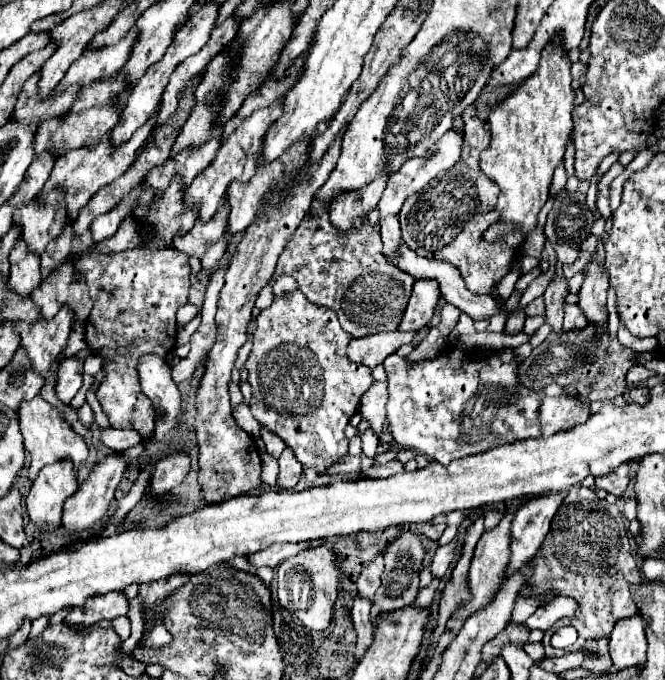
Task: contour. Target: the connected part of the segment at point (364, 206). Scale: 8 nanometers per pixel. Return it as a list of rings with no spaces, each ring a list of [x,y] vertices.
[[[382,173],[370,185],[366,185],[362,189],[336,195],[330,201],[330,221],[334,223],[334,227],[338,227],[340,231],[358,227],[364,213],[368,213],[370,209],[374,209],[378,205],[380,197],[384,193],[386,181],[388,181],[388,175]]]

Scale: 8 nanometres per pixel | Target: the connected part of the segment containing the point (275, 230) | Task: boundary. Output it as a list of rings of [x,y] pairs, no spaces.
[[[348,123],[338,133],[336,141],[328,145],[326,155],[322,155],[320,161],[314,165],[302,165],[294,171],[292,181],[280,191],[280,195],[266,195],[266,211],[262,217],[258,217],[244,233],[242,241],[236,245],[236,251],[230,259],[230,267],[226,271],[226,283],[220,291],[218,299],[218,313],[216,313],[216,343],[208,351],[204,361],[204,375],[200,379],[200,385],[196,389],[196,439],[200,447],[200,473],[198,483],[202,487],[202,499],[206,505],[214,505],[226,499],[232,499],[236,495],[246,495],[252,489],[260,487],[260,455],[256,449],[256,443],[252,437],[242,431],[232,417],[230,407],[230,395],[228,395],[228,381],[230,371],[234,367],[238,349],[246,343],[246,329],[252,319],[254,301],[258,299],[258,293],[268,285],[268,281],[274,275],[274,265],[278,261],[278,255],[286,247],[286,241],[290,239],[290,233],[296,229],[298,221],[302,221],[304,211],[310,207],[314,193],[326,183],[326,177],[330,175],[332,167],[336,165],[336,159],[340,155],[342,147],[342,135],[348,129]]]

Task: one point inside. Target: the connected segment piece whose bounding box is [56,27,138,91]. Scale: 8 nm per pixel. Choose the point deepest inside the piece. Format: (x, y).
(93, 64)

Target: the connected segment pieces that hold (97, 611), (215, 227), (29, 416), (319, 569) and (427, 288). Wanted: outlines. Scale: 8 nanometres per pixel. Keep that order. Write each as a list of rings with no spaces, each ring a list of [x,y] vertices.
[[[122,591],[86,599],[86,605],[70,609],[66,621],[72,625],[92,625],[94,621],[116,619],[128,615],[128,599]]]
[[[224,201],[218,211],[214,213],[214,217],[208,221],[208,223],[196,223],[190,231],[186,231],[184,235],[176,235],[172,239],[172,245],[180,251],[186,251],[188,255],[196,255],[196,257],[202,257],[204,251],[216,243],[222,233],[226,231],[226,217],[230,213],[230,207],[228,203]]]
[[[40,395],[34,397],[32,401],[22,401],[22,405],[18,407],[18,417],[20,417],[22,435],[24,435],[24,447],[32,455],[30,479],[34,479],[38,475],[38,471],[42,467],[46,467],[48,463],[56,463],[56,461],[62,461],[66,457],[72,459],[72,463],[74,463],[76,469],[80,469],[80,465],[86,461],[88,447],[82,441],[82,437],[64,419],[64,415],[62,415],[60,409],[54,409],[52,405],[48,405]]]
[[[320,545],[316,549],[304,549],[298,555],[286,559],[278,567],[276,575],[276,593],[278,599],[302,621],[312,631],[326,631],[330,621],[332,621],[332,611],[338,595],[338,579],[340,579],[340,569],[338,569],[338,557],[326,547]]]
[[[416,281],[398,331],[420,331],[426,327],[434,315],[438,299],[438,285],[434,285],[434,281]]]

